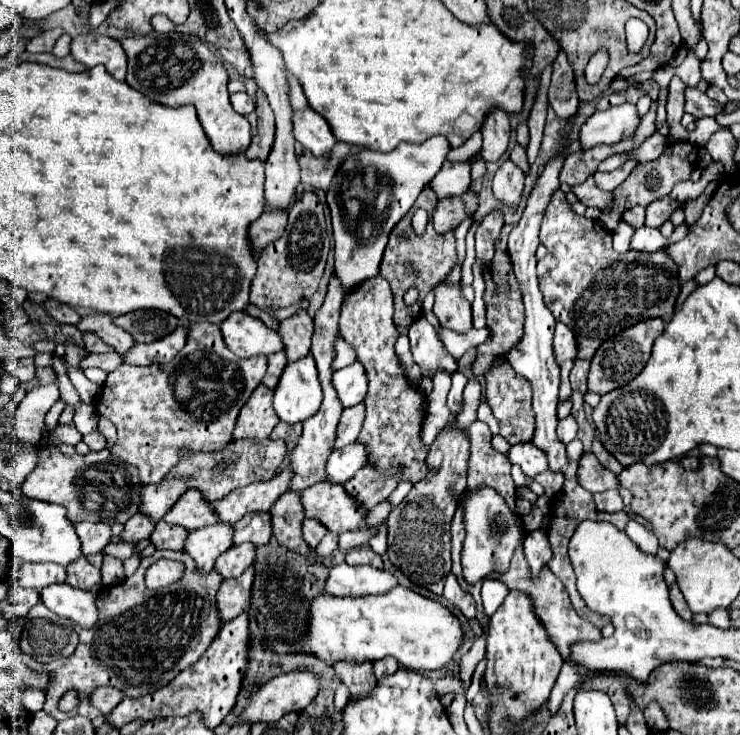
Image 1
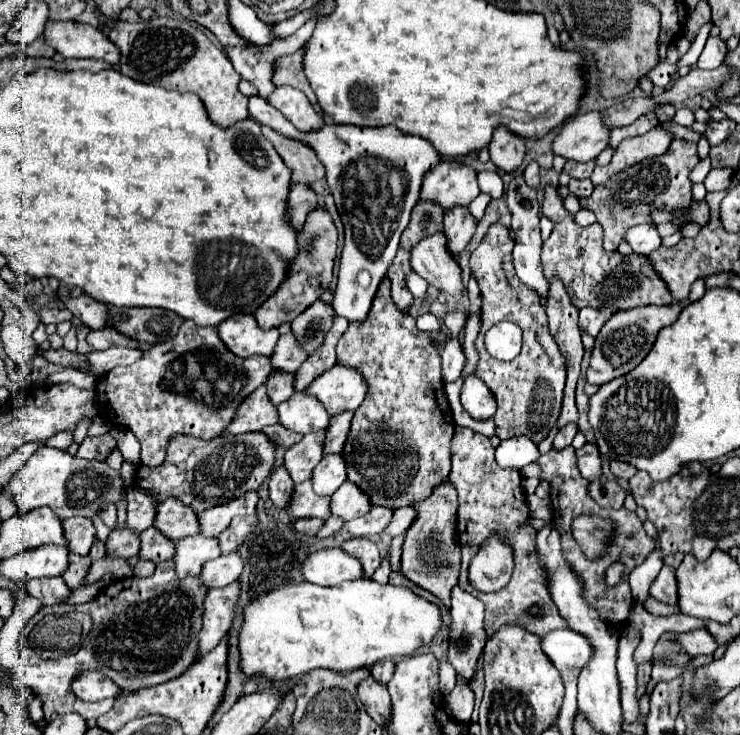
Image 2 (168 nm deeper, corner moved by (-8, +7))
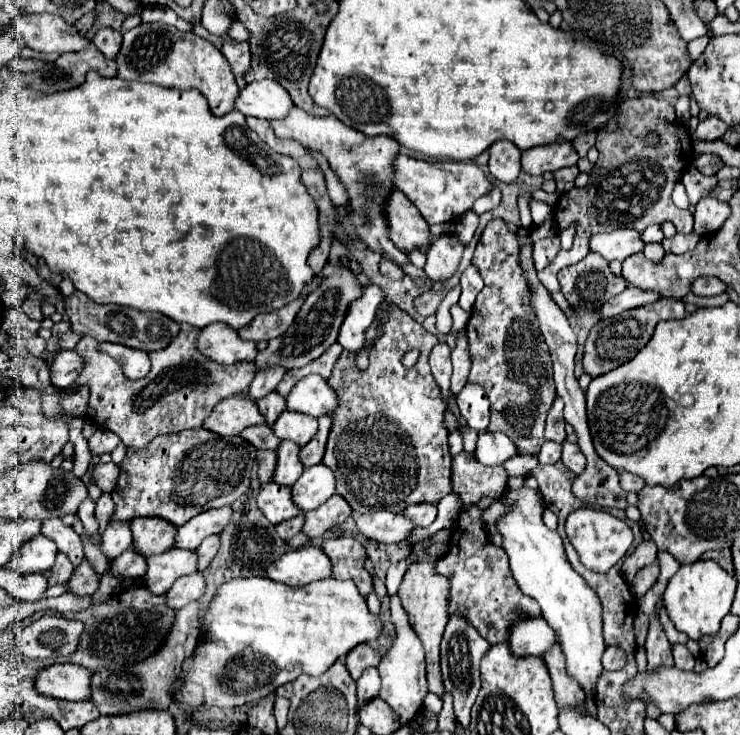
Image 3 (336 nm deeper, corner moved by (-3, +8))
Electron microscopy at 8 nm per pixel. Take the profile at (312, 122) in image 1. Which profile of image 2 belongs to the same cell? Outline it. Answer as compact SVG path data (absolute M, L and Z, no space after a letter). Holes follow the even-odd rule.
M276 86L268 94L266 102L270 106L274 106L276 110L280 110L302 132L308 132L312 128L320 128L320 124L324 124L324 120L320 120L320 116L316 116L316 112L310 106L304 92L300 92L298 88Z

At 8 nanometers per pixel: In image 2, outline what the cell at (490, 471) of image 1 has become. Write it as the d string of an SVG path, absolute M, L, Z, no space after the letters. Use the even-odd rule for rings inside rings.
M456 426L456 436L452 438L452 472L450 482L458 492L458 540L462 546L462 572L460 572L460 588L468 588L474 594L474 588L468 582L468 566L470 566L470 548L480 548L490 534L498 534L506 544L510 544L514 552L514 572L510 582L492 594L476 592L476 596L486 604L484 626L488 636L494 636L502 626L520 626L536 636L544 636L550 630L564 628L564 620L556 612L556 604L546 590L546 572L540 568L534 552L536 530L524 526L528 520L526 494L520 488L520 472L512 468L500 468L494 462L494 446L490 440L470 428Z

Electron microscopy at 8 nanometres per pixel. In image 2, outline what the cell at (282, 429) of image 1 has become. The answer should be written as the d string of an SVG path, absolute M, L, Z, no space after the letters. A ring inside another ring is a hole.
M274 424L274 426L268 426L268 428L262 428L262 432L280 448L290 448L294 446L302 436L296 436L294 432L288 432L284 426L280 424Z

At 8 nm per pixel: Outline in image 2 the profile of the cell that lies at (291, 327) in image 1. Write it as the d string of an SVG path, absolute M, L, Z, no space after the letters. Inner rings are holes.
M286 334L286 336L280 336L274 348L274 354L270 356L270 362L274 372L294 374L306 358L308 356L304 356L304 350L300 348L300 344L296 344L296 338L292 334Z

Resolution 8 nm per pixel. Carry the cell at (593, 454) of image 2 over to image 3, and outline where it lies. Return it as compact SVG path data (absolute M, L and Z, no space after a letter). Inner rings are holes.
M565 441L565 443L563 443L563 455L561 455L561 461L563 461L565 467L571 469L575 475L583 473L585 459L583 459L583 453L579 451L579 445Z

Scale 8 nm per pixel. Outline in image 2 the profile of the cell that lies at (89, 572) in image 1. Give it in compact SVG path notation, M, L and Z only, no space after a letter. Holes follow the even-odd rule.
M70 556L68 558L68 568L62 574L64 582L68 584L68 588L74 590L74 588L78 588L82 584L82 580L84 580L88 568L90 568L90 562L92 560L88 556Z

